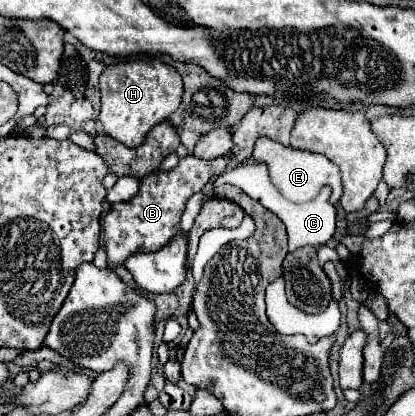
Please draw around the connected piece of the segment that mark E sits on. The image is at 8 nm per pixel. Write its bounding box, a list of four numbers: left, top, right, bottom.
[254,139,342,203]

